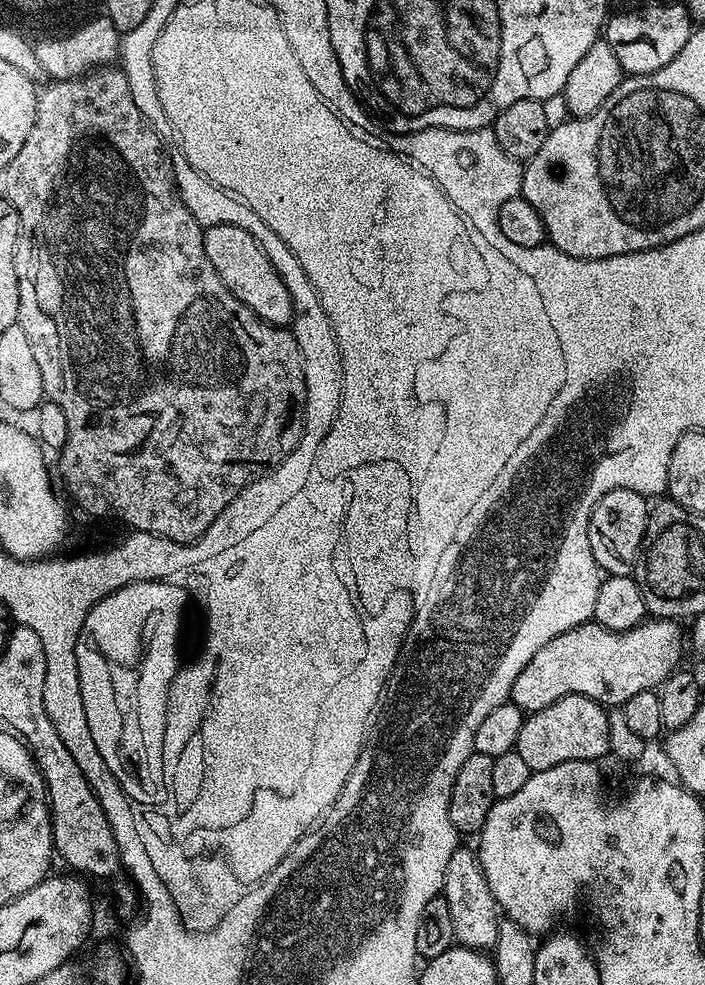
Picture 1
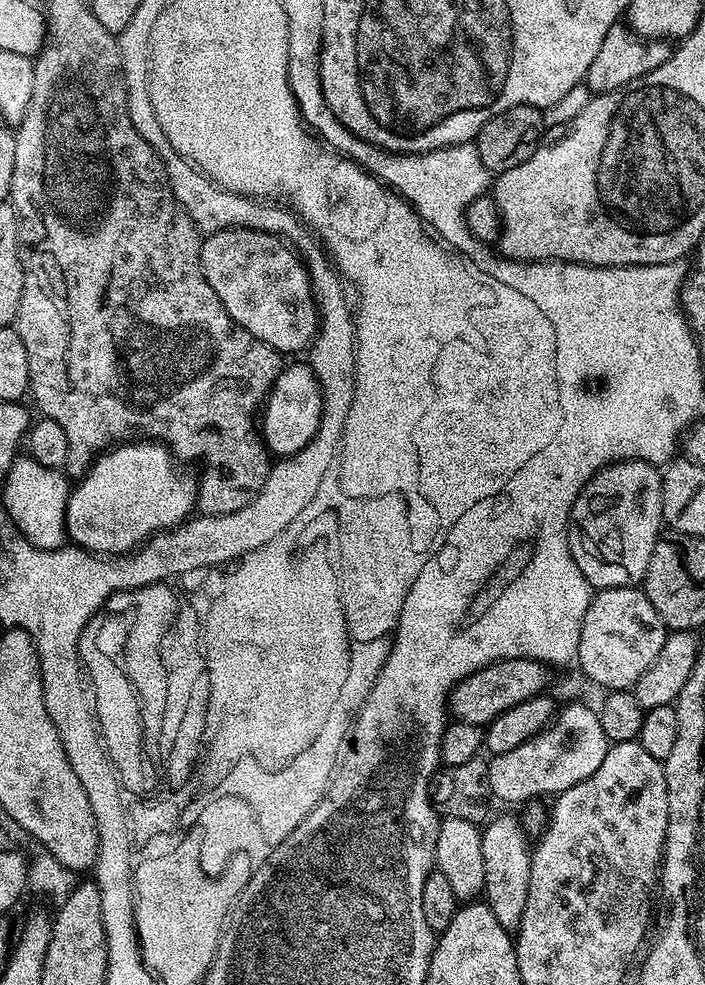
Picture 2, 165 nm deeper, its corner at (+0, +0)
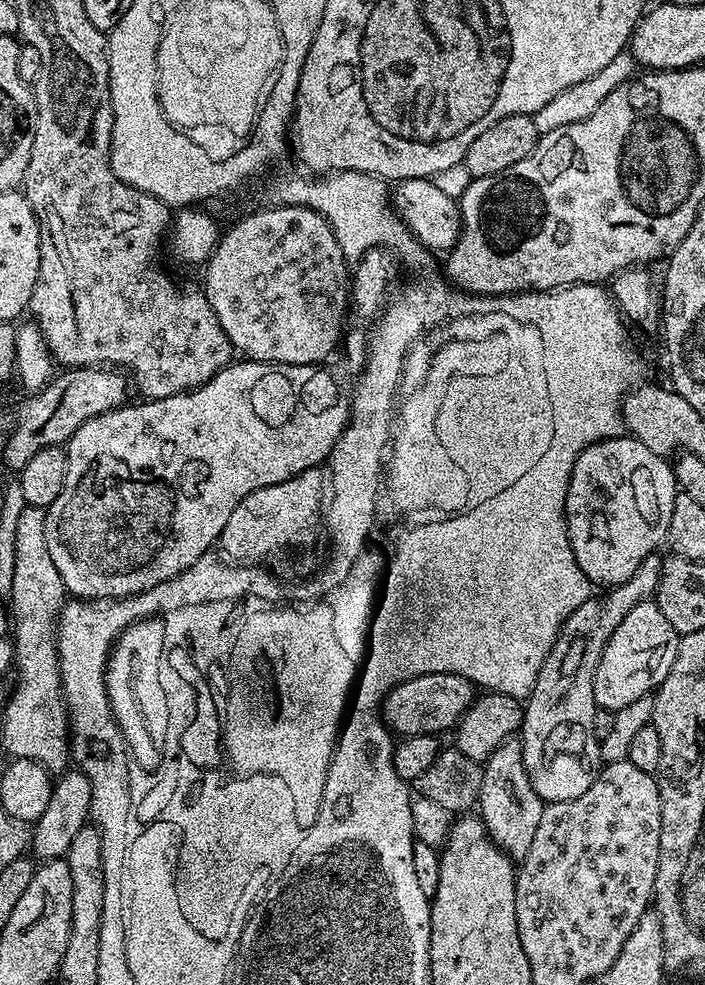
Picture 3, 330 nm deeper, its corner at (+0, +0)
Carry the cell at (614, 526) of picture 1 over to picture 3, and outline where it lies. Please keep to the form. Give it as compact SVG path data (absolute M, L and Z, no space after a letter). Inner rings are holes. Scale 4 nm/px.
M628 434L591 444L574 462L564 517L574 558L593 585L615 586L626 582L639 570L642 562L657 551L656 547L667 541L670 514L678 495L676 473L673 465L668 463L665 457L654 454L654 450L646 450L642 442Z

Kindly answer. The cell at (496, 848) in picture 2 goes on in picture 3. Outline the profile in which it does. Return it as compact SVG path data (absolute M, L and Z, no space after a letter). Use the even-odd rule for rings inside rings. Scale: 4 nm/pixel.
M513 738L505 742L482 767L484 777L478 805L479 819L484 821L484 829L488 831L490 840L507 856L512 857L513 861L523 861L534 843L534 833L538 830L538 822L542 822L546 804L534 786L530 786L519 739Z

